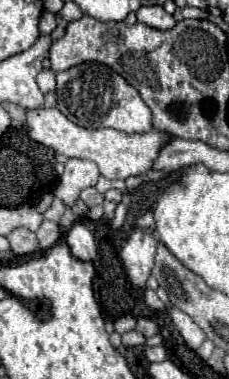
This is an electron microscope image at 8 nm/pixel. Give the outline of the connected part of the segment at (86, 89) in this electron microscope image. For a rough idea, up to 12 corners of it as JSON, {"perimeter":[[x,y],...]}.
{"perimeter":[[104,64],[56,74],[82,128],[152,130],[138,90]]}

